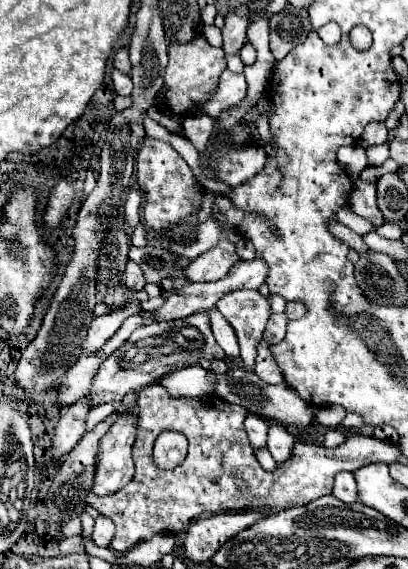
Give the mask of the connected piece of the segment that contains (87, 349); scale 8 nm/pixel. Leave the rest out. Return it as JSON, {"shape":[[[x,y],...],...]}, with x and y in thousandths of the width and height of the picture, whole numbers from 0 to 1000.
{"shape":[[[328,529],[319,540],[309,540],[309,547],[284,547],[284,554],[235,557],[216,575],[216,589],[211,589],[211,599],[201,606],[206,620],[211,624],[240,620],[250,613],[250,606],[289,582],[289,575],[309,561],[309,554],[328,554],[328,550],[343,550],[343,533],[338,529]]]}

